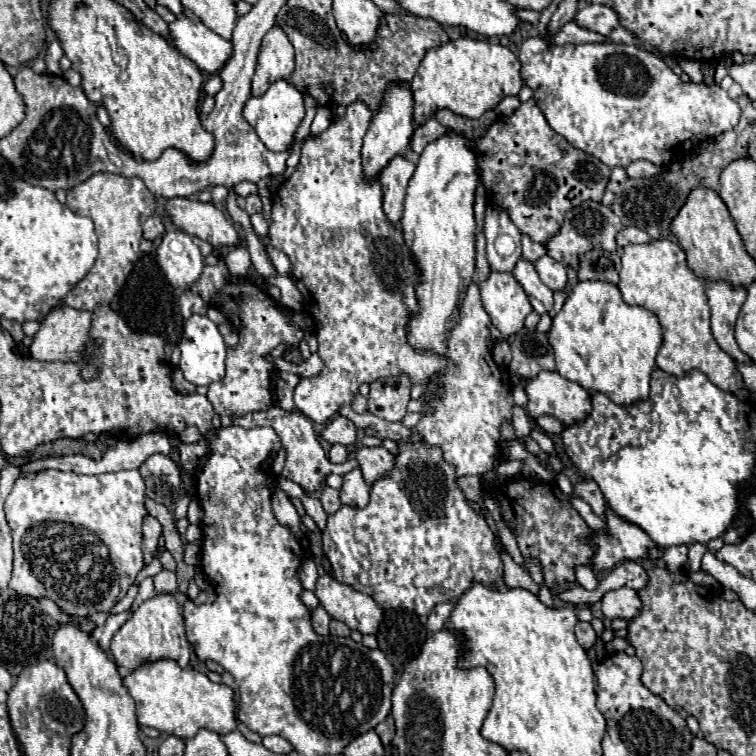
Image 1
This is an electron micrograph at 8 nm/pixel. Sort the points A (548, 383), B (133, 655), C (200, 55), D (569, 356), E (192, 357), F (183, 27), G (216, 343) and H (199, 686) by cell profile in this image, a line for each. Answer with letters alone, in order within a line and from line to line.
A
B
C F
D
E G
H

